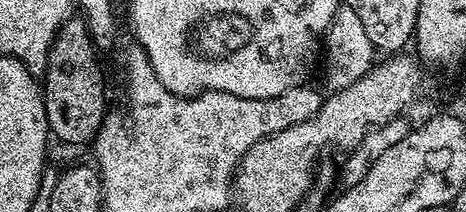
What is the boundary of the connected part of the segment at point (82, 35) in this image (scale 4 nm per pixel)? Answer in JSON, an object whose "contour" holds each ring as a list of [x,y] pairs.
{"contour":[[[79,16],[65,18],[50,44],[46,68],[42,75],[42,89],[51,137],[57,143],[87,147],[95,142],[104,122],[104,74],[100,71],[97,47],[88,36],[88,25]]]}

